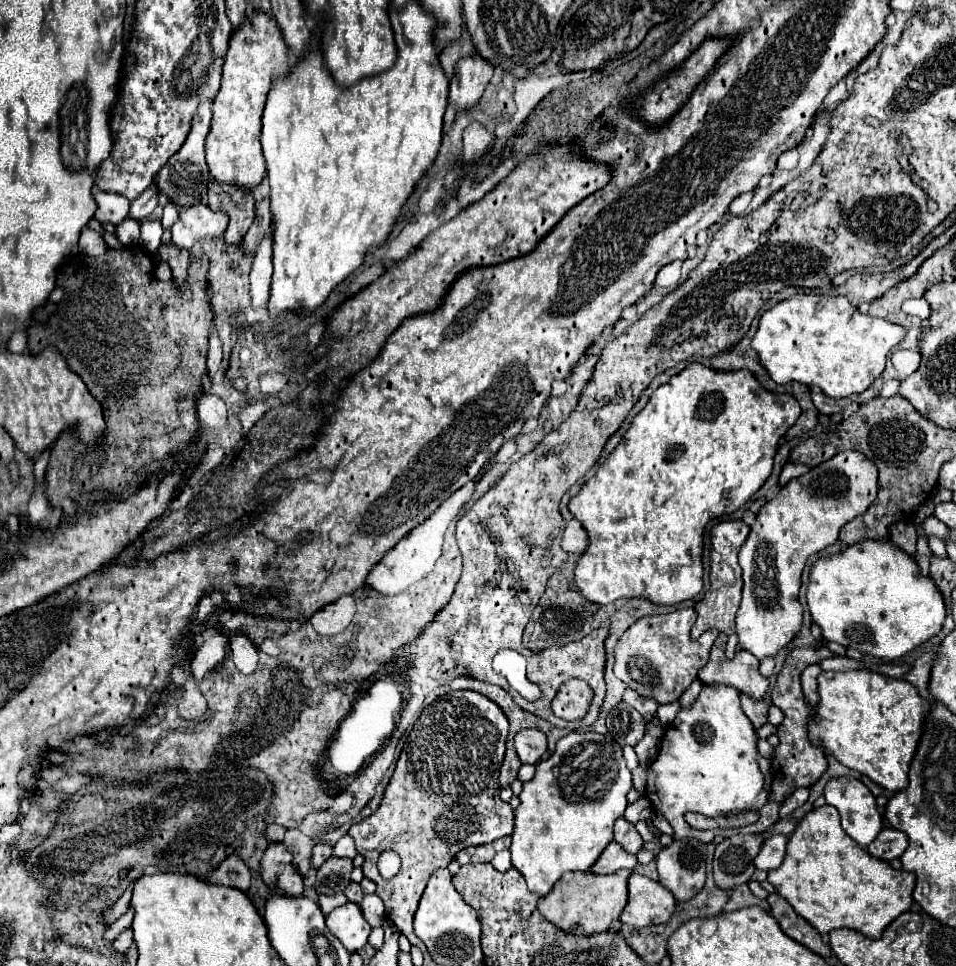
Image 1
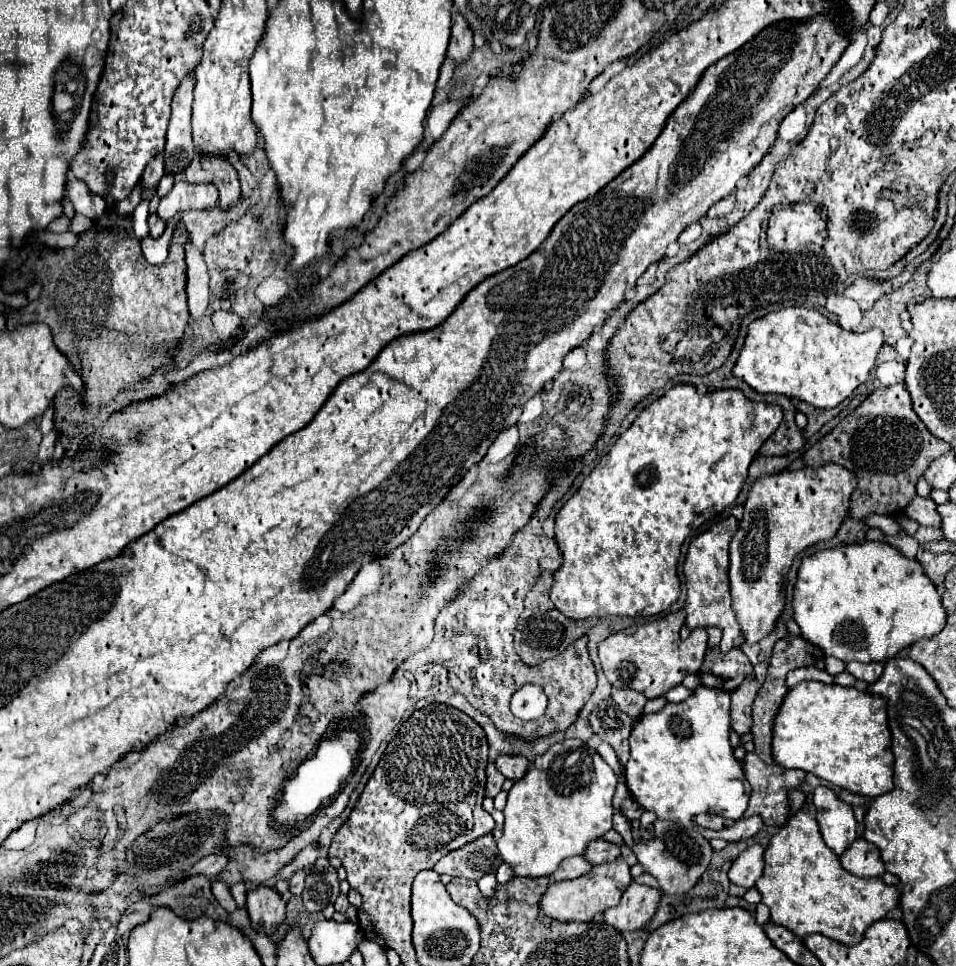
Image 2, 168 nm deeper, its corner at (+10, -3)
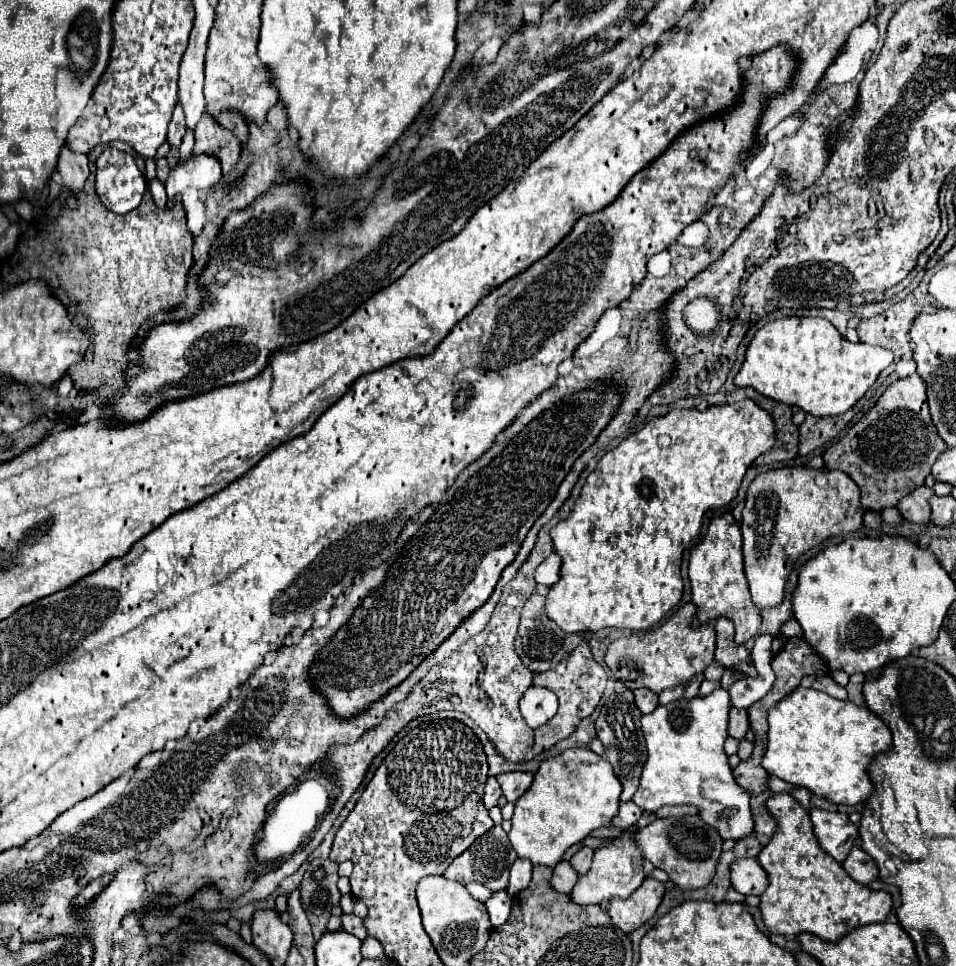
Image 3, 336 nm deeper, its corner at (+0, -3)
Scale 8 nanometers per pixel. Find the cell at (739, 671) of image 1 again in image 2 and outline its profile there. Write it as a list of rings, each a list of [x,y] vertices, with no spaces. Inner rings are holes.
[[[711,626],[711,628],[707,628],[707,632],[709,632],[709,648],[705,654],[707,664],[703,664],[703,668],[699,672],[701,682],[709,688],[733,692],[747,676],[753,674],[753,666],[751,666],[749,658],[739,648],[733,648],[727,654],[719,652],[721,630]],[[705,668],[717,678],[715,682],[705,682]]]

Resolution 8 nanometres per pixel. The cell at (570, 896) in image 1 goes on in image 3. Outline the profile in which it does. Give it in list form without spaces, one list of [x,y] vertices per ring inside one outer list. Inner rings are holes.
[[[629,830],[627,834],[623,834],[621,838],[615,838],[615,842],[597,848],[595,856],[593,856],[593,866],[587,874],[579,876],[577,884],[571,890],[571,900],[579,906],[589,906],[589,904],[597,904],[597,906],[607,906],[607,902],[611,898],[629,898],[645,880],[643,868],[641,868],[641,852],[637,850],[633,838],[635,830]]]

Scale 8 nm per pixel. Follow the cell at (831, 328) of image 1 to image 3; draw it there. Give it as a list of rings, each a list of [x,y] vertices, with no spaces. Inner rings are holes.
[[[787,316],[767,322],[753,336],[745,362],[735,376],[737,386],[753,386],[767,398],[799,406],[813,416],[847,412],[893,362],[893,352],[881,346],[849,342],[825,318]]]

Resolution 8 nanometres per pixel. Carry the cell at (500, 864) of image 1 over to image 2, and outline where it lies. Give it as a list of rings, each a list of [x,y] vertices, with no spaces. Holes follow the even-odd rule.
[[[485,874],[479,882],[477,882],[477,888],[481,892],[483,898],[491,898],[495,894],[495,888],[497,888],[497,880],[495,880],[495,874]]]

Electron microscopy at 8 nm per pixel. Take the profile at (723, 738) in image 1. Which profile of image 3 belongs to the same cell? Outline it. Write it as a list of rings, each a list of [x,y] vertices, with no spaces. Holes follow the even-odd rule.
[[[717,688],[705,698],[693,698],[693,700],[675,700],[667,706],[657,706],[651,714],[641,718],[641,728],[647,742],[647,762],[641,774],[639,790],[633,796],[633,802],[643,808],[645,812],[657,812],[661,806],[697,806],[699,818],[703,818],[709,826],[715,826],[715,830],[721,834],[723,840],[741,840],[749,834],[753,834],[755,822],[751,814],[751,794],[747,790],[739,790],[739,784],[735,782],[733,770],[729,766],[729,756],[725,754],[725,740],[727,740],[727,714],[731,710],[731,696],[725,688]],[[725,808],[737,808],[737,814],[729,820],[721,820],[721,812]]]

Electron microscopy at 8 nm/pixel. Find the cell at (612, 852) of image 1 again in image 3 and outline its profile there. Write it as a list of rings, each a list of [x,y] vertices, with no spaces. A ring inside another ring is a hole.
[[[561,860],[559,862],[559,866],[555,866],[555,870],[553,870],[553,878],[551,878],[551,886],[555,888],[555,890],[559,890],[559,892],[571,892],[571,888],[575,886],[575,882],[577,882],[577,878],[579,878],[579,874],[575,872],[575,868],[571,866],[571,862],[567,862],[567,860]]]

